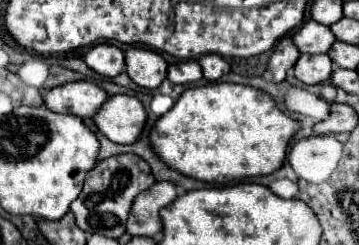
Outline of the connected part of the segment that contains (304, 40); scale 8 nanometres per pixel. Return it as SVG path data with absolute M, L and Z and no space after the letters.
M314 19L306 21L296 33L294 43L300 49L300 53L328 53L336 37L332 35L330 27L324 27L322 23L316 23Z

